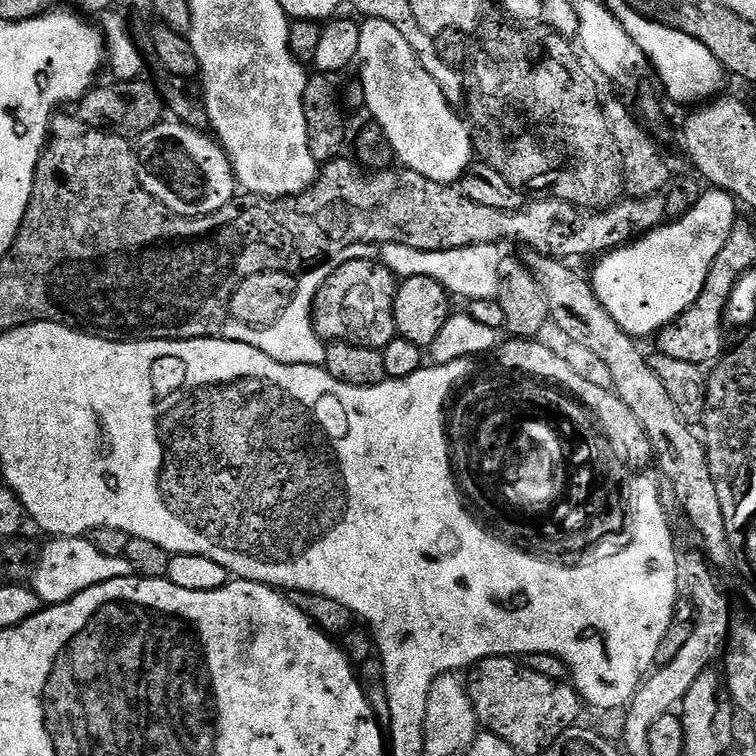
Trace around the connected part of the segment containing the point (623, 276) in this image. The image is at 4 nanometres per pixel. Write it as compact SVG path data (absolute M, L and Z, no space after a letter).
M721 188L707 191L697 195L696 205L680 220L663 224L631 244L605 252L595 261L596 269L590 275L594 294L627 336L655 337L702 294L714 258L726 246L726 238L730 238L738 219L735 196Z

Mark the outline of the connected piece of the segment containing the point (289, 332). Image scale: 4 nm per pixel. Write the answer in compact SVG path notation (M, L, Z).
M355 243L353 246L346 247L341 253L332 255L326 263L307 269L297 279L295 298L290 302L290 306L286 306L286 310L282 310L282 314L273 324L265 328L251 328L246 326L246 322L238 322L230 318L224 323L223 339L254 346L254 350L262 350L262 354L266 354L266 358L274 358L274 362L282 362L290 366L314 366L315 368L323 366L326 362L328 344L314 330L312 317L312 303L318 290L347 262L376 260L378 257L379 249L374 244Z

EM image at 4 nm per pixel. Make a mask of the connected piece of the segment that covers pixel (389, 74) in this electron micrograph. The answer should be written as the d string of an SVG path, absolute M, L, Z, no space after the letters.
M365 19L360 24L360 33L358 81L365 88L364 108L373 116L372 120L383 133L387 147L395 159L396 156L400 159L399 163L403 167L422 174L422 178L430 178L430 182L455 185L474 163L474 141L465 117L456 113L459 111L446 98L446 94L442 94L438 82L434 82L434 78L426 74L422 62L418 62L410 42L406 42L406 38L402 38L402 34L398 34L397 28L390 26L390 22Z

